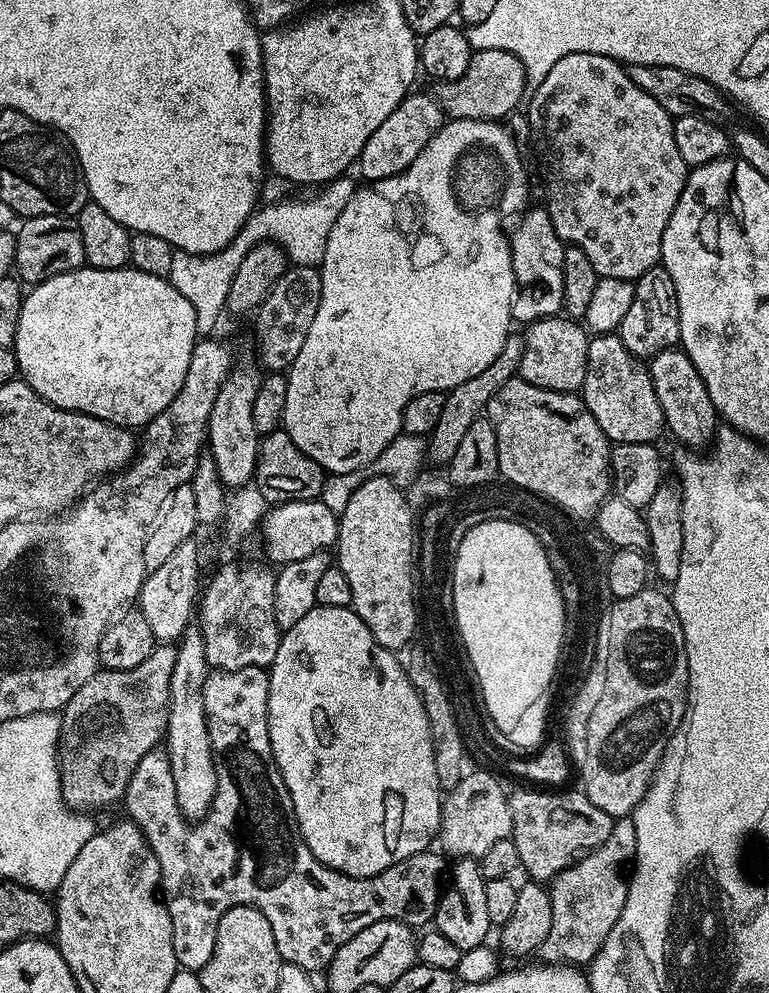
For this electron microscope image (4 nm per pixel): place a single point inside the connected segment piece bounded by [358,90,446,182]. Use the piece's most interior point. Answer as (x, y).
(392, 148)

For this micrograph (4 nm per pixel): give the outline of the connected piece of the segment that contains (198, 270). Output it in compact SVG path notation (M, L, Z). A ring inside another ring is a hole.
M337 178L325 187L328 188L325 192L308 196L305 200L281 199L279 202L268 202L272 204L265 203L252 213L238 235L213 256L195 256L176 251L167 280L174 286L174 290L178 290L178 294L182 294L182 298L186 298L186 302L190 302L190 306L194 306L197 333L215 333L212 331L215 330L220 315L223 317L226 312L224 303L230 294L234 274L238 266L242 266L242 258L246 258L254 246L265 242L274 243L284 249L293 265L304 264L308 268L316 268L322 262L326 254L326 238L330 238L330 230L334 230L334 222L338 222L342 206L350 202L358 187L357 181L348 179ZM280 202L281 204L276 204Z

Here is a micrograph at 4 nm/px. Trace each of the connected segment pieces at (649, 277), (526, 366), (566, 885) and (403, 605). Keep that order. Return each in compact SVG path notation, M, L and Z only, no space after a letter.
M657 266L646 270L646 274L635 281L635 286L634 302L618 329L618 335L630 354L637 358L651 358L662 350L677 347L680 343L680 315L674 278L670 278L663 266Z
M561 314L536 320L527 325L525 332L528 333L523 333L522 336L524 349L518 373L519 379L546 390L579 393L584 387L584 379L588 373L590 336L585 325Z
M620 818L613 823L610 838L593 852L575 860L569 868L563 868L550 881L548 893L554 910L554 922L550 934L541 946L538 956L544 962L559 962L573 966L588 966L602 950L614 922L622 914L628 897L628 880L620 873L620 867L636 855L638 830L634 830L631 818Z
M372 474L367 478L364 478L361 484L352 494L350 494L349 501L343 513L338 516L340 521L340 529L336 535L336 543L334 545L334 560L338 567L342 570L342 574L346 574L346 579L350 581L350 594L352 595L352 611L358 614L358 618L362 618L362 622L366 622L366 626L370 630L370 634L374 634L374 642L378 642L378 646L383 648L390 648L393 650L399 650L407 648L409 644L413 643L413 633L415 628L415 618L412 611L412 596L411 589L413 585L409 583L409 575L412 573L412 551L411 545L411 533L417 527L414 523L414 516L412 520L412 508L408 505L408 500L404 497L405 489L390 479L390 477Z

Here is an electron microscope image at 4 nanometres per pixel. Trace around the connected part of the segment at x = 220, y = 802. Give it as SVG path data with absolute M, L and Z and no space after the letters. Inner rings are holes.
M239 668L236 672L209 671L202 690L202 702L208 719L208 733L212 743L214 766L216 767L216 793L212 799L210 810L205 814L204 819L193 823L181 814L176 791L174 790L174 778L170 774L168 754L164 750L148 752L146 758L142 758L142 762L138 762L138 766L126 786L122 801L122 808L128 811L125 812L127 819L138 825L142 830L146 842L154 850L154 854L160 863L160 892L170 914L170 922L174 930L174 958L181 969L199 973L200 969L206 966L206 962L210 962L210 954L214 954L214 938L218 934L218 922L222 918L222 914L226 914L226 910L230 910L234 906L246 906L248 904L252 908L257 908L262 914L266 914L266 922L270 922L270 930L274 930L274 942L278 942L281 961L285 964L302 966L306 971L313 974L319 973L319 968L320 971L327 969L337 950L346 942L350 942L350 938L354 938L354 934L358 934L358 930L366 930L370 926L374 926L374 922L400 920L403 924L419 926L419 924L431 925L435 921L436 904L440 901L442 895L440 871L444 868L445 860L445 857L439 851L436 851L436 853L432 852L433 850L425 850L414 854L410 858L402 858L402 862L394 862L394 866L382 870L377 876L347 876L322 862L318 862L318 858L314 858L314 854L310 854L310 846L306 846L306 842L300 836L300 827L294 814L294 802L290 798L290 790L286 790L286 782L282 782L282 774L278 770L278 766L274 762L274 754L270 750L268 672L265 669Z

